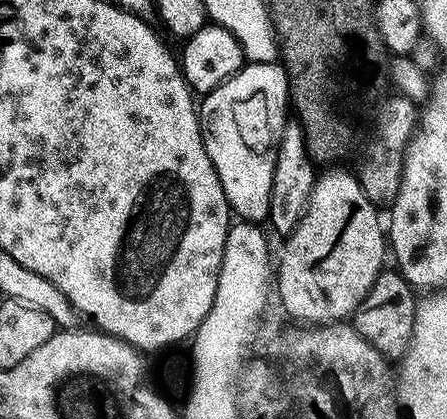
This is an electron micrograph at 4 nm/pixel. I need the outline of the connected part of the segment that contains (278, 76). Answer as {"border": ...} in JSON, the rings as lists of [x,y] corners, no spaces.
{"border":[[[249,62],[200,99],[199,121],[207,156],[238,219],[261,224],[269,217],[275,160],[289,105],[289,79],[277,62]]]}

